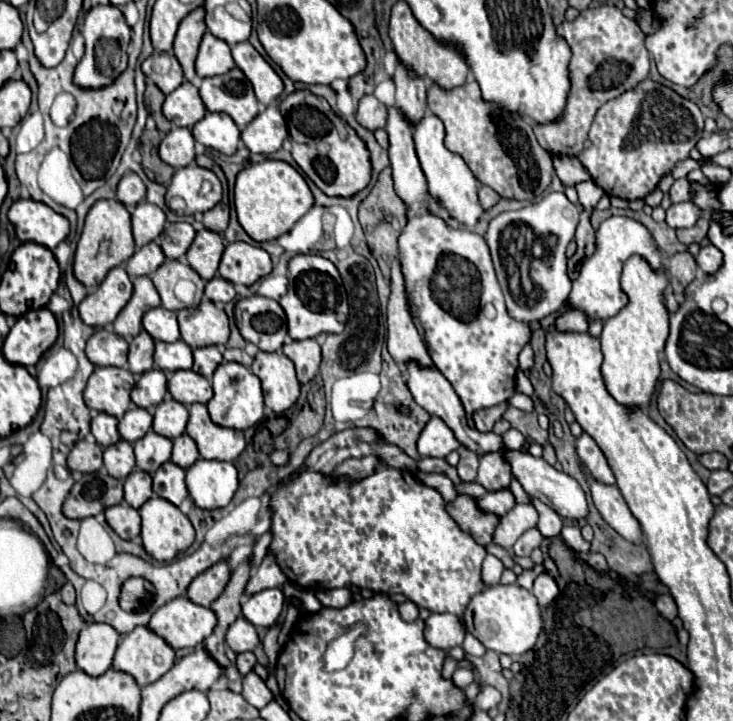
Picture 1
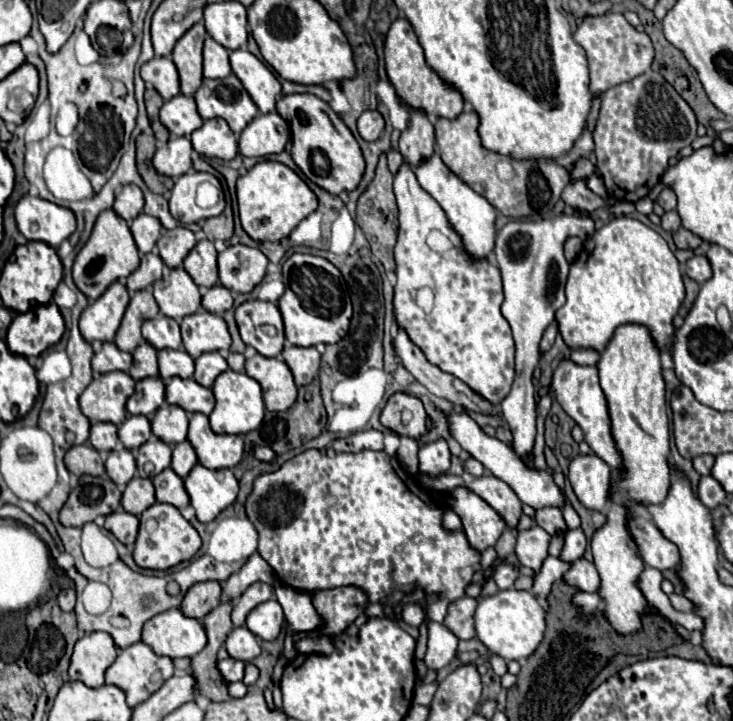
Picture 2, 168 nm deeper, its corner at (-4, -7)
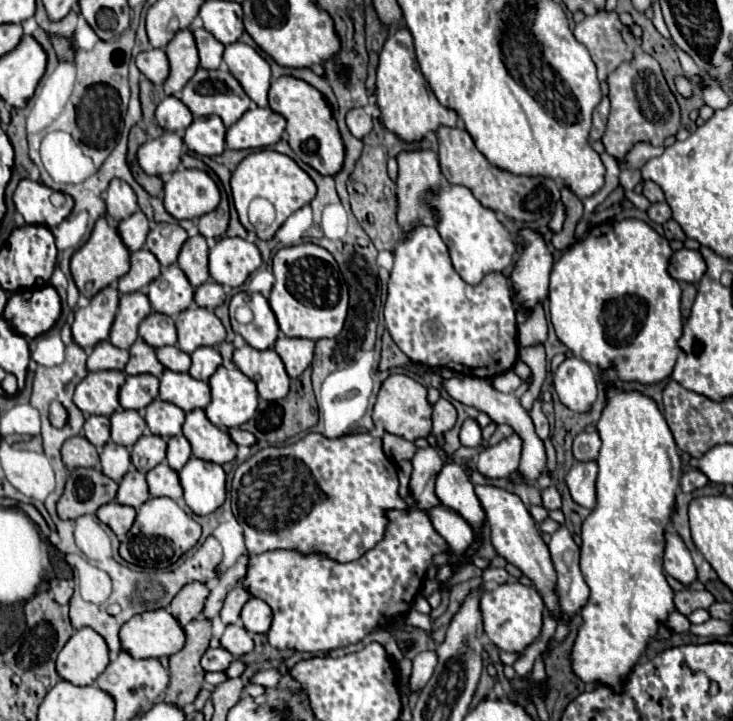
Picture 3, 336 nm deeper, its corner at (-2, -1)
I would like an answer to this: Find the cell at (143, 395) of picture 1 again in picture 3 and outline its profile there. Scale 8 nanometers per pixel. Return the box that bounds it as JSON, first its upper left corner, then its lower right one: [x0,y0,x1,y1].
[120,374,160,412]

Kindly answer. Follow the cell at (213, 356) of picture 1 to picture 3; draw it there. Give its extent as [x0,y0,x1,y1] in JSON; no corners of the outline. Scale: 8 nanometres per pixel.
[190,346,222,382]

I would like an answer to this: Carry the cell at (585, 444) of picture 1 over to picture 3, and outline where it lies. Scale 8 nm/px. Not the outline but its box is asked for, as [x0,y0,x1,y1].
[566,460,598,510]

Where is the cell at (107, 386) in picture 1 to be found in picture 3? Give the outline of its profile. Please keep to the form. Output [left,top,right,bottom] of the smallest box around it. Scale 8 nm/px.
[74,370,126,416]

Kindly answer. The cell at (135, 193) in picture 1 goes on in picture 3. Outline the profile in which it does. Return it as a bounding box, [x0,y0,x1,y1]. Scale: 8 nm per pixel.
[106,180,138,222]

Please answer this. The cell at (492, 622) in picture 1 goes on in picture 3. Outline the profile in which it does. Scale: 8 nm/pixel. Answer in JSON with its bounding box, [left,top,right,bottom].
[480,580,544,652]

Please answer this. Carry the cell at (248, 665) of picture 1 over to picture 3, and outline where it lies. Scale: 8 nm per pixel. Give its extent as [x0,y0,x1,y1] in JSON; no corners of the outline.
[202,648,234,672]

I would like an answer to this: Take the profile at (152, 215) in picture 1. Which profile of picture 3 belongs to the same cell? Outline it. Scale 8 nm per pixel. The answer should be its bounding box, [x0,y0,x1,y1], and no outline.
[118,210,150,252]

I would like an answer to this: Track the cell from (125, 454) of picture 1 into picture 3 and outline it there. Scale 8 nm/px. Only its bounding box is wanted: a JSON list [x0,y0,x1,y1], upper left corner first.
[100,442,130,482]

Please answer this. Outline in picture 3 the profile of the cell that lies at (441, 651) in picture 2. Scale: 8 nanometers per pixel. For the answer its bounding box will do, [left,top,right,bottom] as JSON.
[410,650,438,692]

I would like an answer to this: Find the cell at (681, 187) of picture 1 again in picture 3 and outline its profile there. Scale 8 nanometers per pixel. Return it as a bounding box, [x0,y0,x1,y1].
[642,182,664,202]

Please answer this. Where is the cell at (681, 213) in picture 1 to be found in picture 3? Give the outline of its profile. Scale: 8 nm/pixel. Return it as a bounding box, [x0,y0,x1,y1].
[648,202,672,224]

